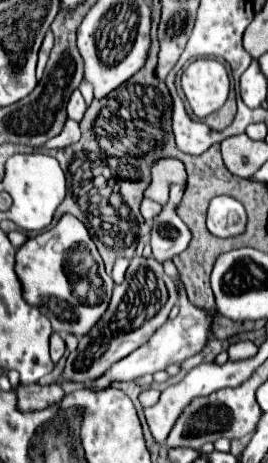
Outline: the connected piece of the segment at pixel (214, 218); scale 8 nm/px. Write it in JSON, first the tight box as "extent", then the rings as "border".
{"extent":[207,195,247,237],"border":[[[219,195],[211,201],[207,211],[207,227],[213,235],[235,237],[245,231],[247,213],[241,201],[235,201],[229,195]]]}

